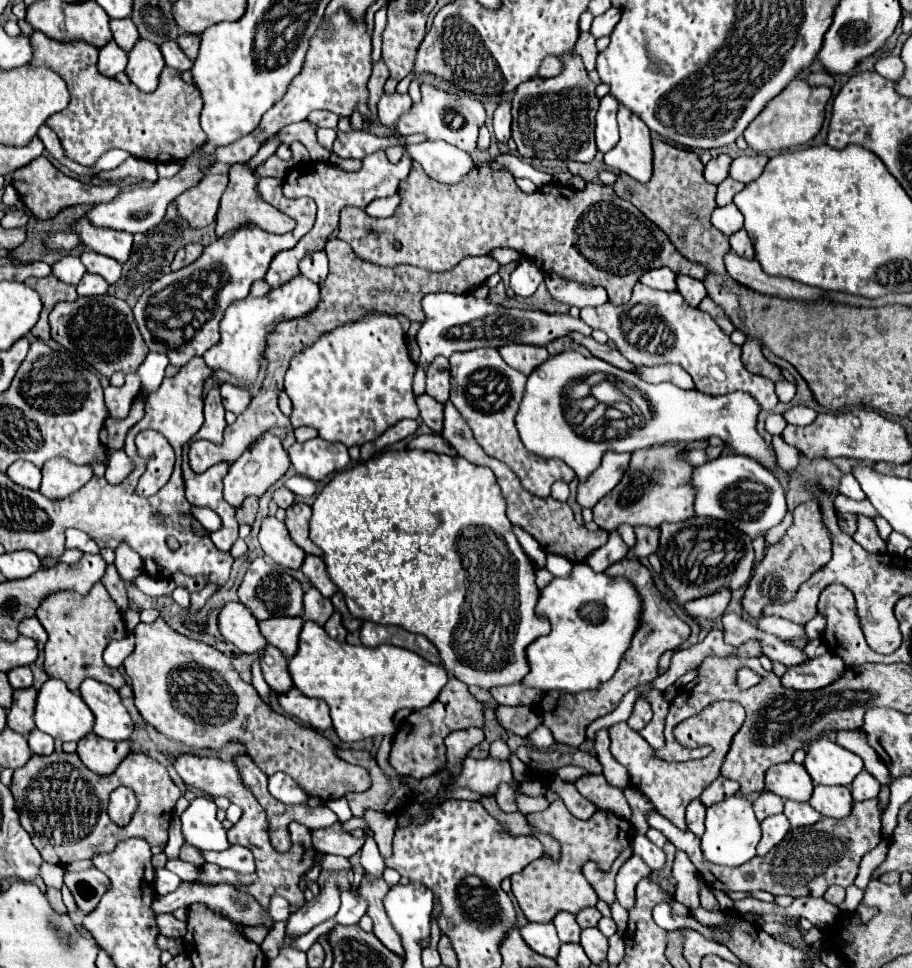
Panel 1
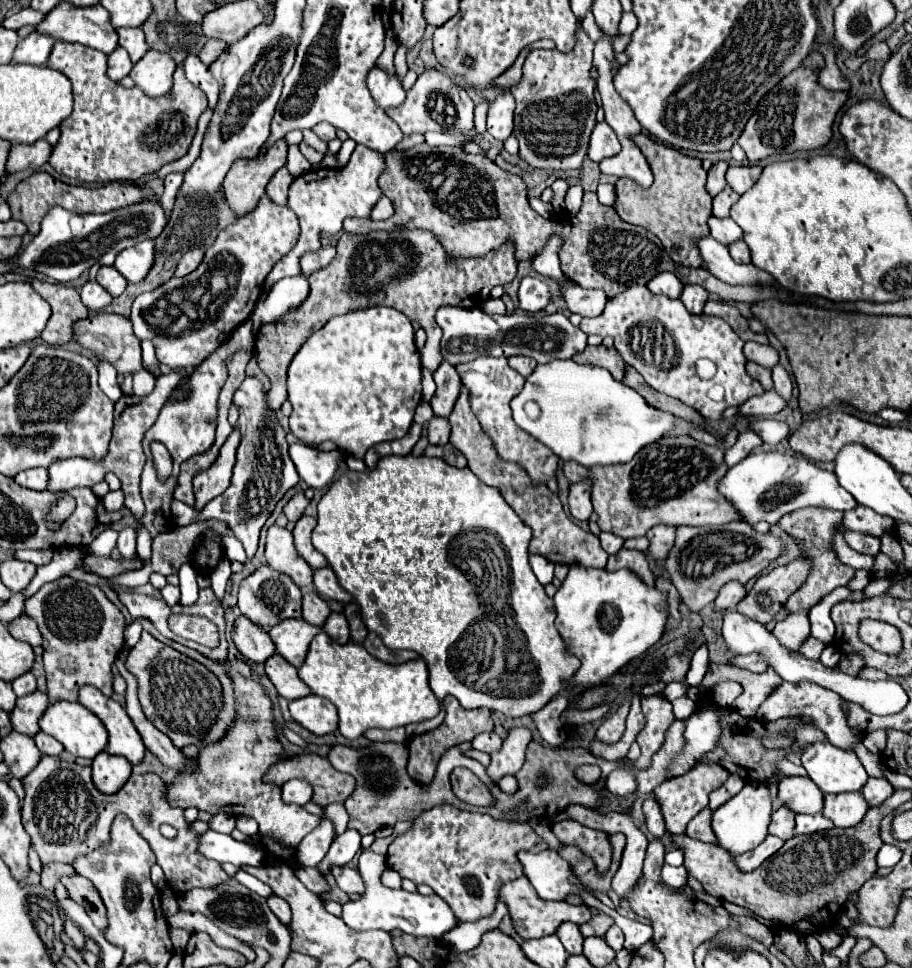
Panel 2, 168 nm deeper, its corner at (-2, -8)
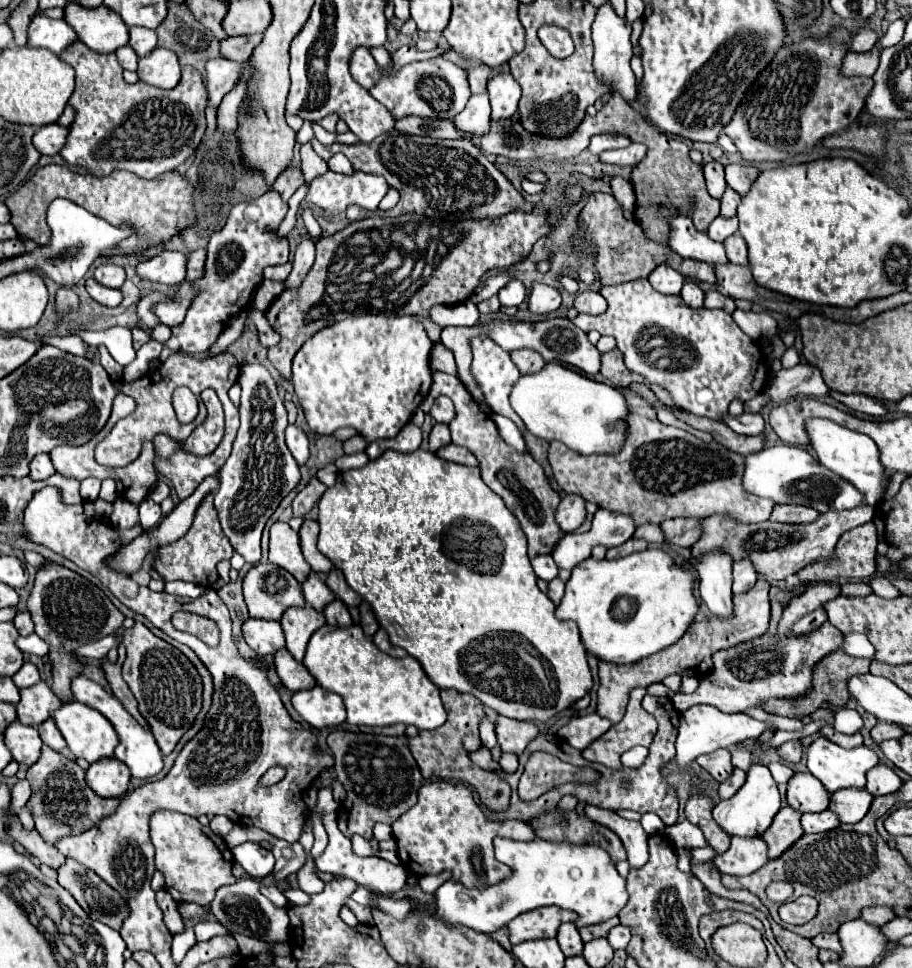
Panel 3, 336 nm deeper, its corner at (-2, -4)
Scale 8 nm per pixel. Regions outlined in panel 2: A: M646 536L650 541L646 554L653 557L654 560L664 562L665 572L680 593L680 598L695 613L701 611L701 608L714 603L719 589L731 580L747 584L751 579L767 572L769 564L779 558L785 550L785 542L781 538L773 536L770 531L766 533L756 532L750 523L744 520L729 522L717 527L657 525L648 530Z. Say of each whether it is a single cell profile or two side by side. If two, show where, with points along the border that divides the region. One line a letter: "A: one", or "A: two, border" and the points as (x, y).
A: two, border (676, 527), (674, 544), (664, 562)

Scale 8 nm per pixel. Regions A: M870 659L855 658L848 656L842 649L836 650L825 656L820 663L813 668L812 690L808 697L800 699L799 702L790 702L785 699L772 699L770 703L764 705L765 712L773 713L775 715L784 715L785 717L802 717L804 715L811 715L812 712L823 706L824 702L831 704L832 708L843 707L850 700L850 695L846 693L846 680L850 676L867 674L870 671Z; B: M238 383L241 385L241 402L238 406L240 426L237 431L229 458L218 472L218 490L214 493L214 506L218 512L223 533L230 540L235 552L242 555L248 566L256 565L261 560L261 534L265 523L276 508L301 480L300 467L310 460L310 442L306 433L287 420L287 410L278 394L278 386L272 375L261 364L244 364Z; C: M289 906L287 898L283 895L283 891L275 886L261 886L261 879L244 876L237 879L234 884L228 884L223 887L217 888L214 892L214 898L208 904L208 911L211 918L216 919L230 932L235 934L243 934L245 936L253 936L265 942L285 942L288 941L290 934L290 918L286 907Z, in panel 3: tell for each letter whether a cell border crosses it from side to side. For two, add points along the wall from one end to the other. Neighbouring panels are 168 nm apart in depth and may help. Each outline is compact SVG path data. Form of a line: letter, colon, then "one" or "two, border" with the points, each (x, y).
A: one
B: two, border (290, 425), (284, 430), (284, 439), (299, 467)
C: two, border (261, 886), (261, 892), (274, 905), (285, 908)

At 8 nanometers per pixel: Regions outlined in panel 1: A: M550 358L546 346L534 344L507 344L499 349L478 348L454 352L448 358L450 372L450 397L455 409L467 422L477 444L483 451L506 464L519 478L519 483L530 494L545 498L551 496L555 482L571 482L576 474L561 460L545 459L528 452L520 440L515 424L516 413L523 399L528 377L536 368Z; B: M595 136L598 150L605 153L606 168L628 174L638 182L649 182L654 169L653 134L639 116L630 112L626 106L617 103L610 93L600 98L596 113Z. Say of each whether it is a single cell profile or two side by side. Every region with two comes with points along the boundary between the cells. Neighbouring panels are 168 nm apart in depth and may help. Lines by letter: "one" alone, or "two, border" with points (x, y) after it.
A: two, border (498, 349), (498, 353), (510, 365), (528, 376)
B: two, border (619, 104), (616, 114), (619, 139), (605, 153)

